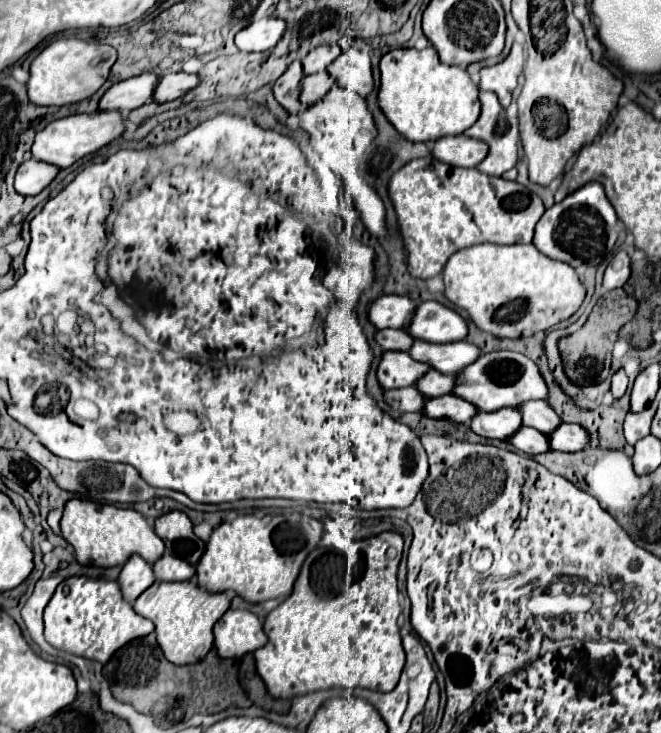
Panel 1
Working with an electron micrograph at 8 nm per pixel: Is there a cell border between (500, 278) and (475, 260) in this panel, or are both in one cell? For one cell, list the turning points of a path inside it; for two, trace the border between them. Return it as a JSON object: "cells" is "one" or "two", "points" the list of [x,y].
{"cells":"one","points":[[491,263]]}

